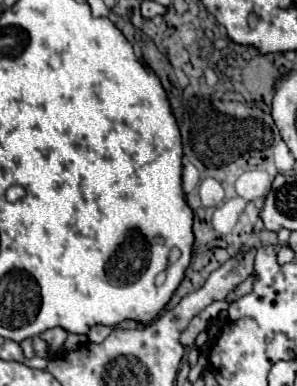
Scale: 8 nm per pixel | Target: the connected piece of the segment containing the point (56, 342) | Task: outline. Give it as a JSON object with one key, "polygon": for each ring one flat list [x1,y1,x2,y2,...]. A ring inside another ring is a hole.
{"polygon":[[54,327,54,329,44,331,40,337,50,345,52,355,60,355,60,353,62,353,62,343,64,343,64,339,68,337,68,331,62,329,62,327]]}

